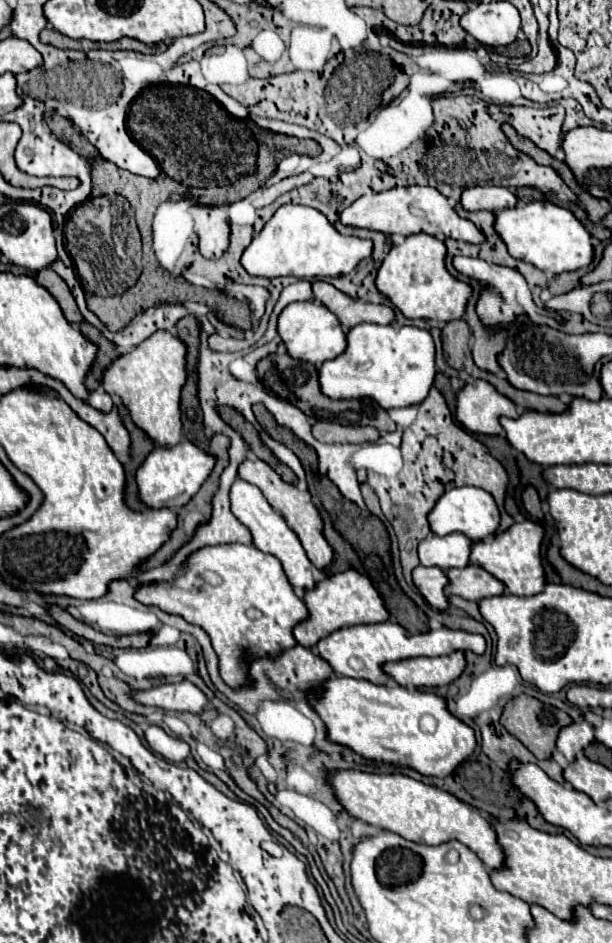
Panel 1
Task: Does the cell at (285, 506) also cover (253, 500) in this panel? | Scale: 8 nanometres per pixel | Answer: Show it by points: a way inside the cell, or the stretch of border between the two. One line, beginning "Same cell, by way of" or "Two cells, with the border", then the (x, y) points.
Two cells, with the border (237, 479), (245, 480), (260, 489), (268, 504), (284, 518), (286, 524), (296, 533), (306, 551), (306, 556), (308, 556), (316, 571)

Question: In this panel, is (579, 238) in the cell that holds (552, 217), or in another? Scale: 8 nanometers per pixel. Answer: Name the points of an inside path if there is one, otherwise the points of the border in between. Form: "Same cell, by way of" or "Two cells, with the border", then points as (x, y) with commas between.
Same cell, by way of (567, 225)

